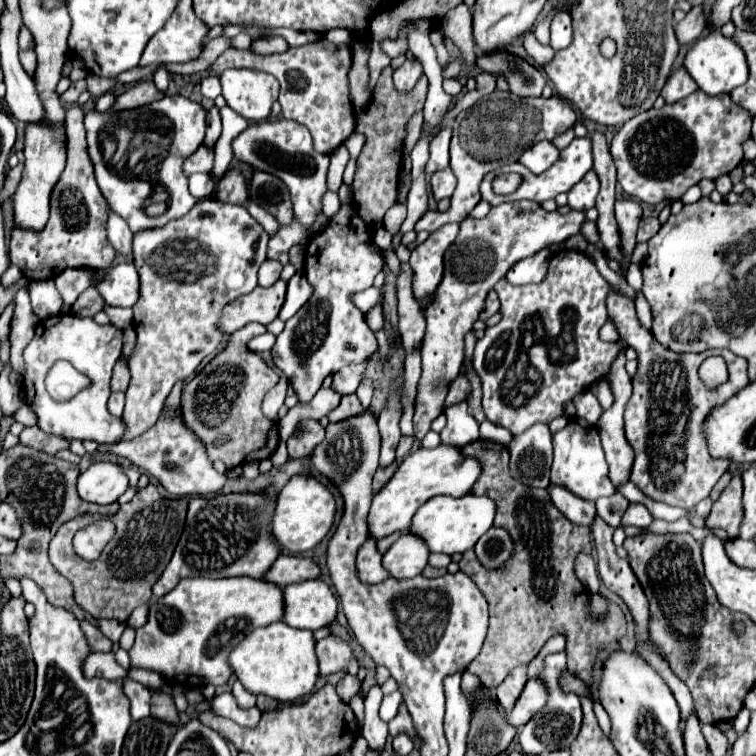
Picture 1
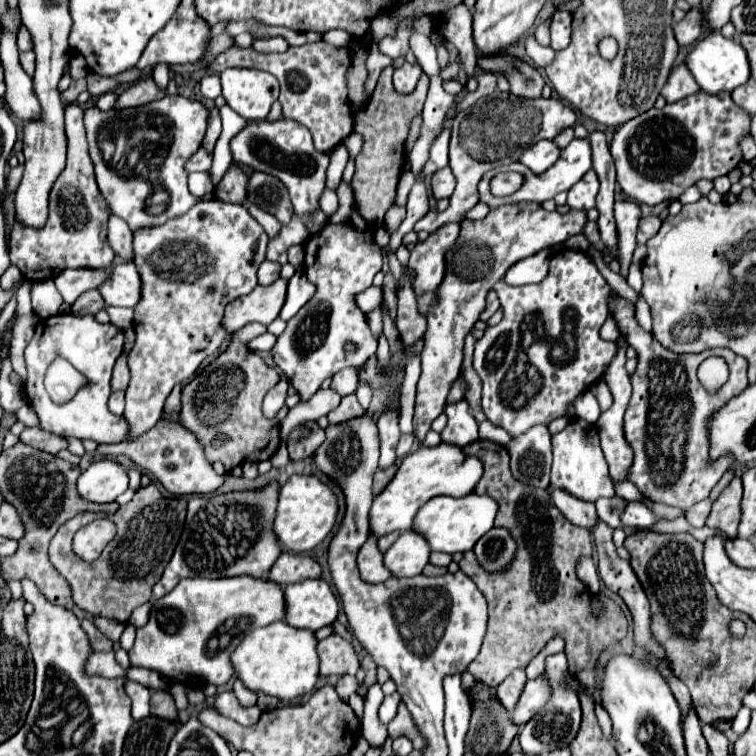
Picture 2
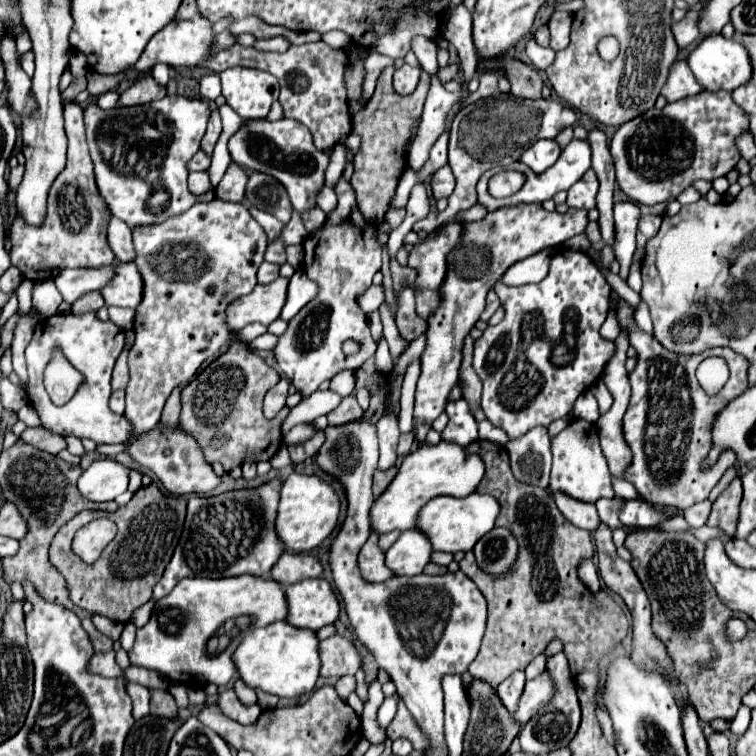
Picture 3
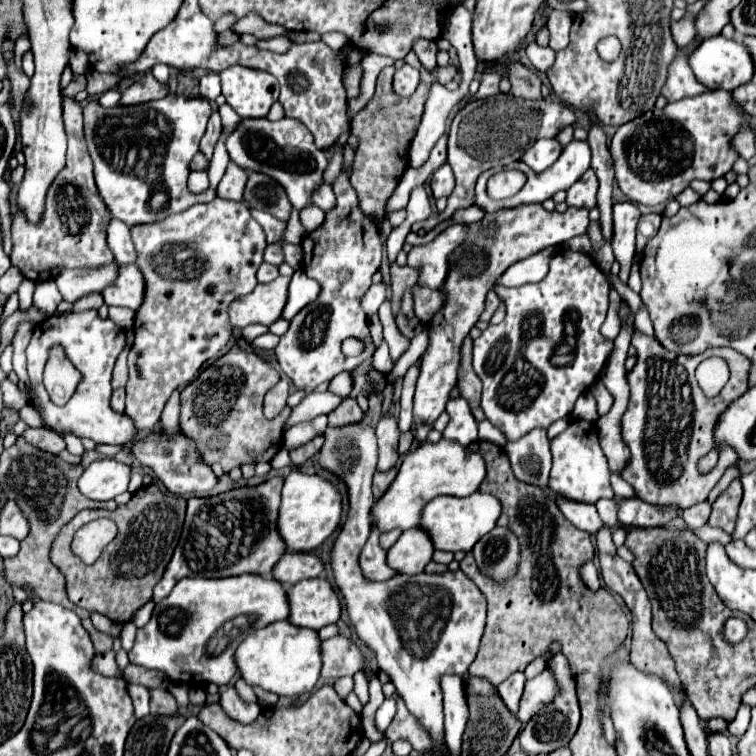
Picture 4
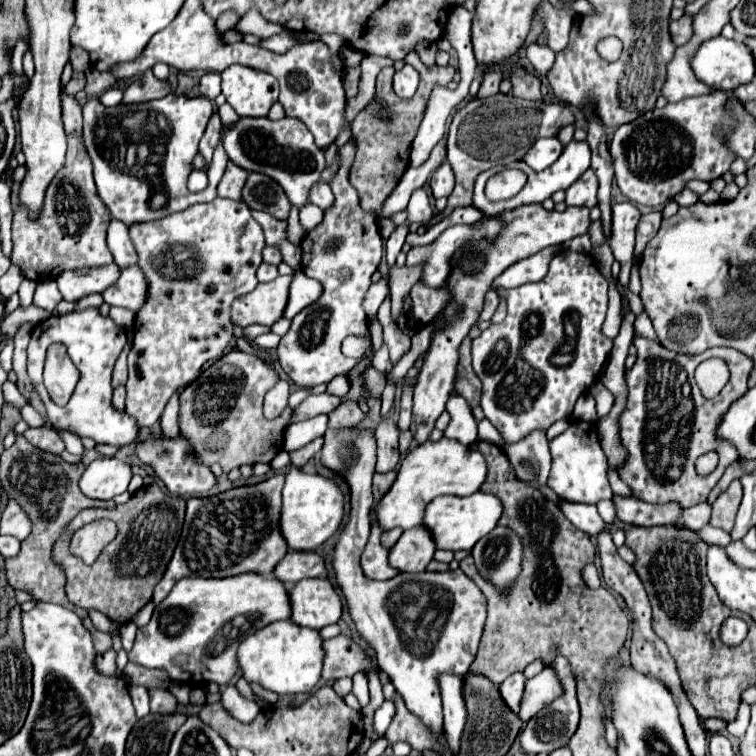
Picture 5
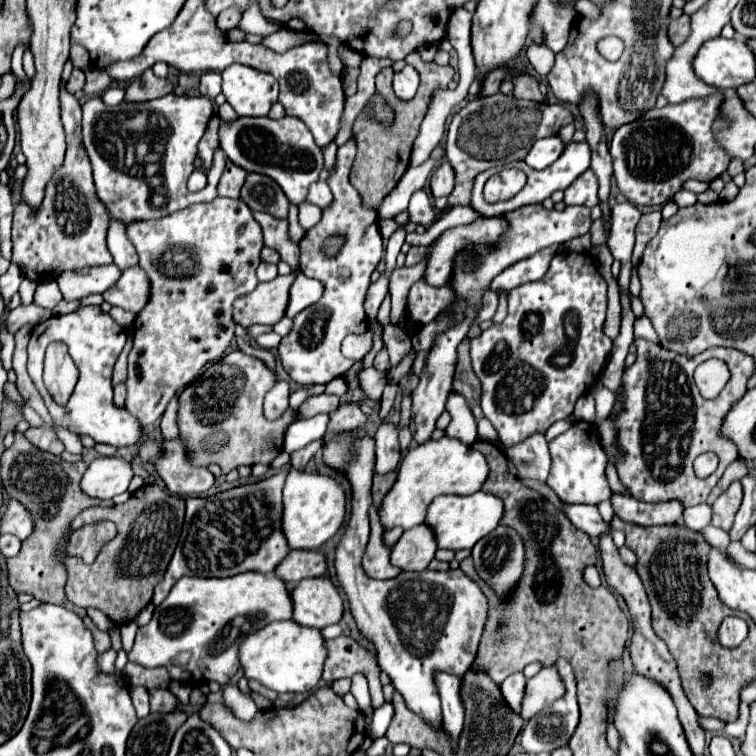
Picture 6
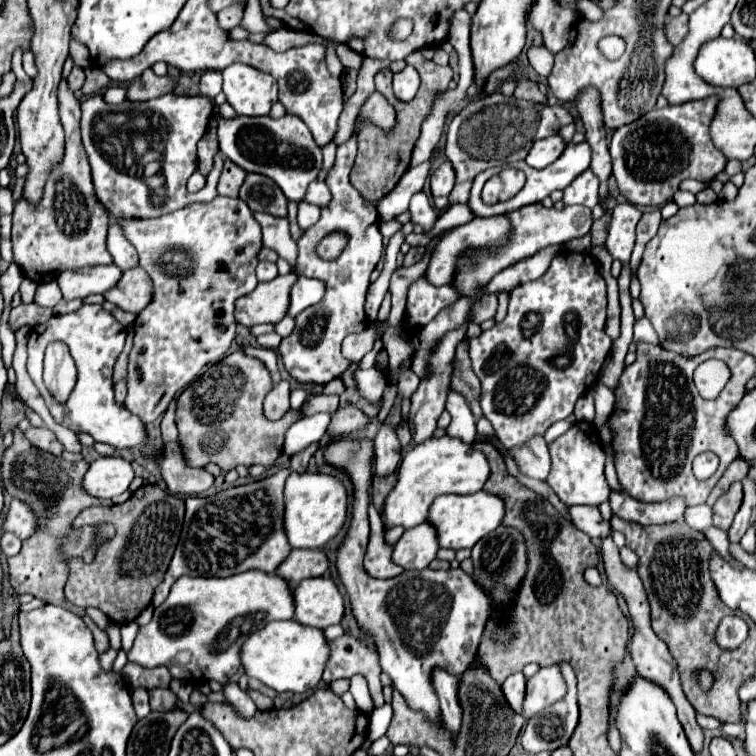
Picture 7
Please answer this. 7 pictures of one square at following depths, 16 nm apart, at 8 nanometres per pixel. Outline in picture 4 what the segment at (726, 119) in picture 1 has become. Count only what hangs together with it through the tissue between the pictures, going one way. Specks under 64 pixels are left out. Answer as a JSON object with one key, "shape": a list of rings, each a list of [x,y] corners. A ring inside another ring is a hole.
{"shape":[[[704,92],[700,96],[684,98],[666,104],[662,110],[652,108],[636,120],[622,124],[610,142],[610,152],[616,168],[616,182],[620,190],[634,202],[644,206],[656,206],[676,198],[692,180],[708,180],[724,176],[738,160],[738,152],[732,148],[732,136],[746,124],[740,108],[732,106],[730,92]]]}

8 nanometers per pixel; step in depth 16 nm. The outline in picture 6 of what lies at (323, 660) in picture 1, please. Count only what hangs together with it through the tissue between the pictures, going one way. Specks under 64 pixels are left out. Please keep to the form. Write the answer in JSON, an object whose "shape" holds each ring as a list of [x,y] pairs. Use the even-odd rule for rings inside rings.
{"shape":[[[338,636],[338,638],[326,640],[326,650],[328,650],[328,656],[326,656],[322,673],[322,678],[326,682],[338,680],[338,678],[350,678],[357,673],[362,673],[368,678],[372,704],[370,708],[364,710],[364,718],[368,720],[368,728],[370,728],[372,712],[384,704],[382,684],[378,678],[380,668],[378,668],[376,656],[366,652],[366,648],[362,648],[350,636]]]}

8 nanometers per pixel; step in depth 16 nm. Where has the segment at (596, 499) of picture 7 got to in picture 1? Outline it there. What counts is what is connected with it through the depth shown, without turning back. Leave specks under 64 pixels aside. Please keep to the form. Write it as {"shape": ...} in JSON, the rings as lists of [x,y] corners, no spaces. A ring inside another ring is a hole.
{"shape":[[[570,418],[570,422],[554,434],[554,464],[550,478],[554,484],[564,484],[570,492],[576,492],[576,496],[592,502],[616,492],[608,478],[608,464],[594,424],[588,424],[584,418]]]}

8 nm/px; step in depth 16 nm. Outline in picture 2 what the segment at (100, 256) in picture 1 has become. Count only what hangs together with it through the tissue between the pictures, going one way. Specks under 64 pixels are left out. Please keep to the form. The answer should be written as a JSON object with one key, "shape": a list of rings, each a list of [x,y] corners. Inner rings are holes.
{"shape":[[[66,108],[66,136],[68,136],[68,164],[50,192],[50,216],[42,230],[14,224],[10,234],[10,260],[20,268],[28,280],[48,280],[66,268],[108,268],[116,254],[106,240],[106,224],[110,208],[100,196],[94,180],[92,160],[88,156],[86,132],[82,124],[82,108]]]}

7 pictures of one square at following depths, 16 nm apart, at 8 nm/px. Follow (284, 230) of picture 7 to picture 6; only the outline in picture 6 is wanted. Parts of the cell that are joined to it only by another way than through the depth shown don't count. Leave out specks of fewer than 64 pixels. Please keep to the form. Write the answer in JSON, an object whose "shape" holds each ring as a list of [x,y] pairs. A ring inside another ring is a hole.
{"shape":[[[254,212],[254,218],[264,230],[264,244],[270,248],[276,248],[280,252],[280,256],[296,270],[296,260],[300,256],[300,252],[298,252],[300,248],[298,248],[298,244],[294,244],[288,238],[288,222],[278,220],[266,212]]]}

